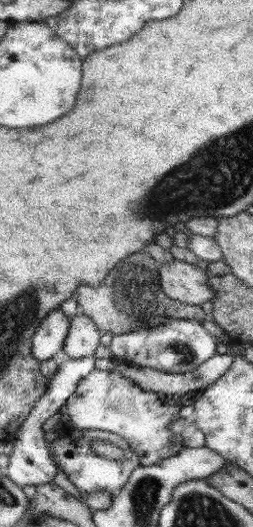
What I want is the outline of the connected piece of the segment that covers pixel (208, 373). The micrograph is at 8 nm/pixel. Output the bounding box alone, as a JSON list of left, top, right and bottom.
[115,352,234,396]

